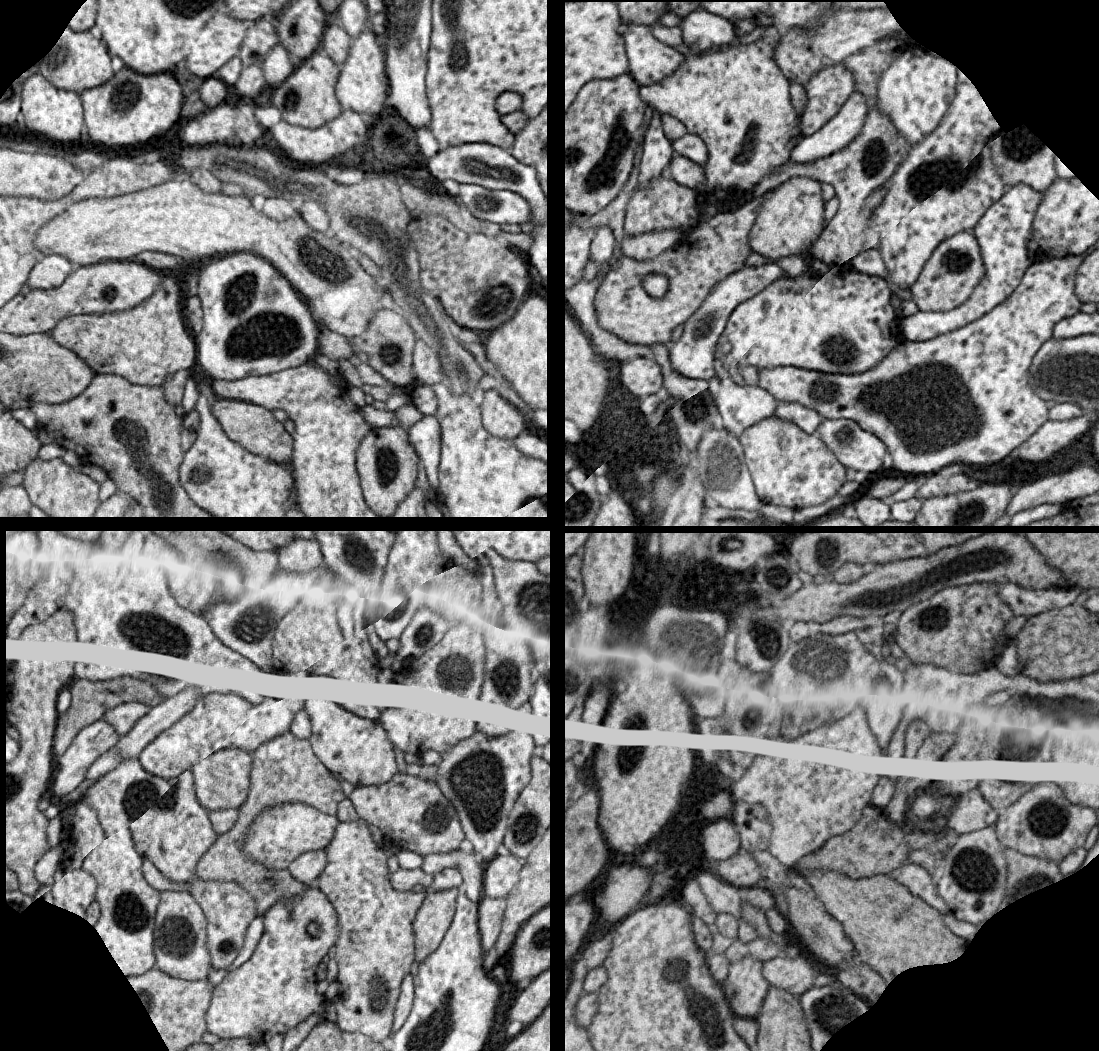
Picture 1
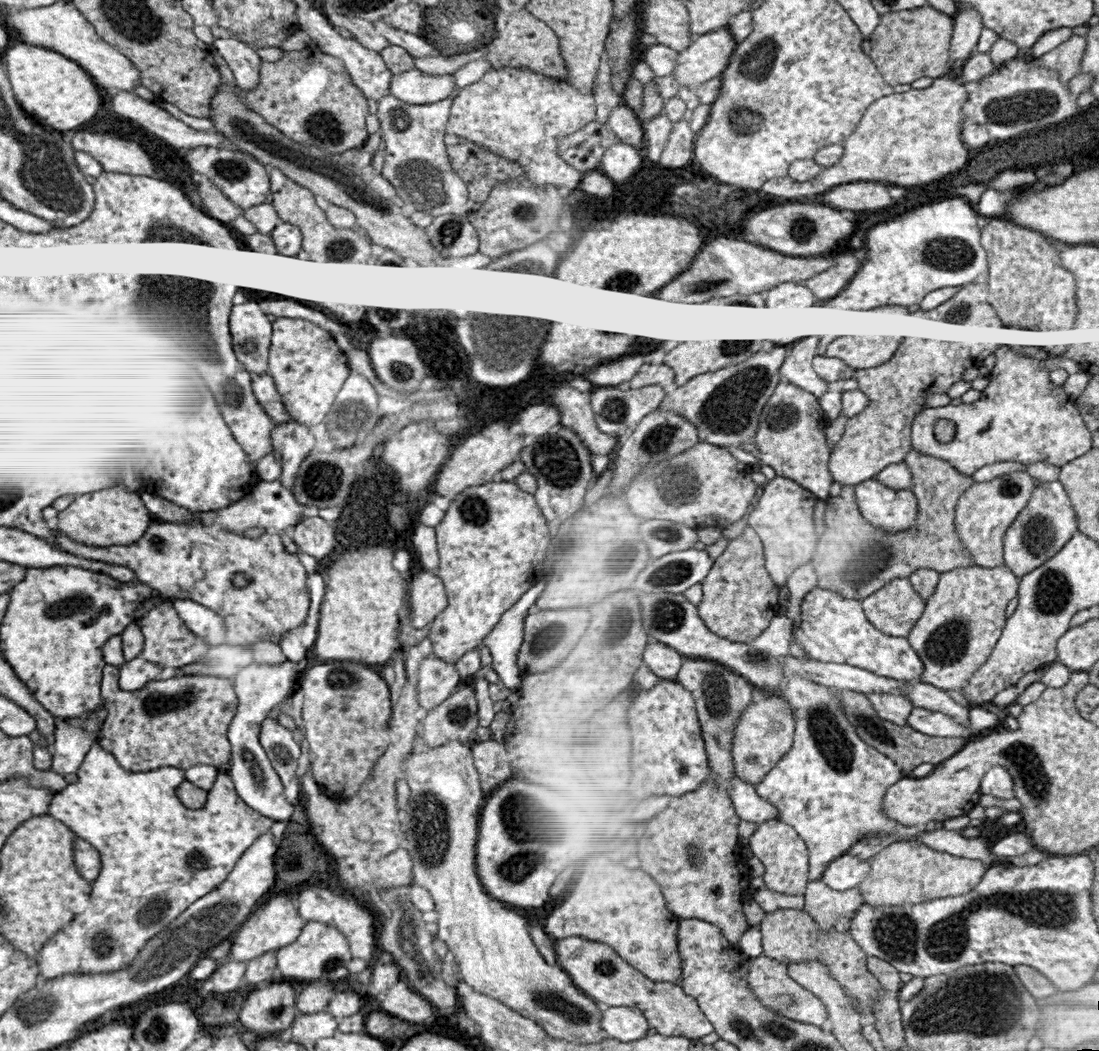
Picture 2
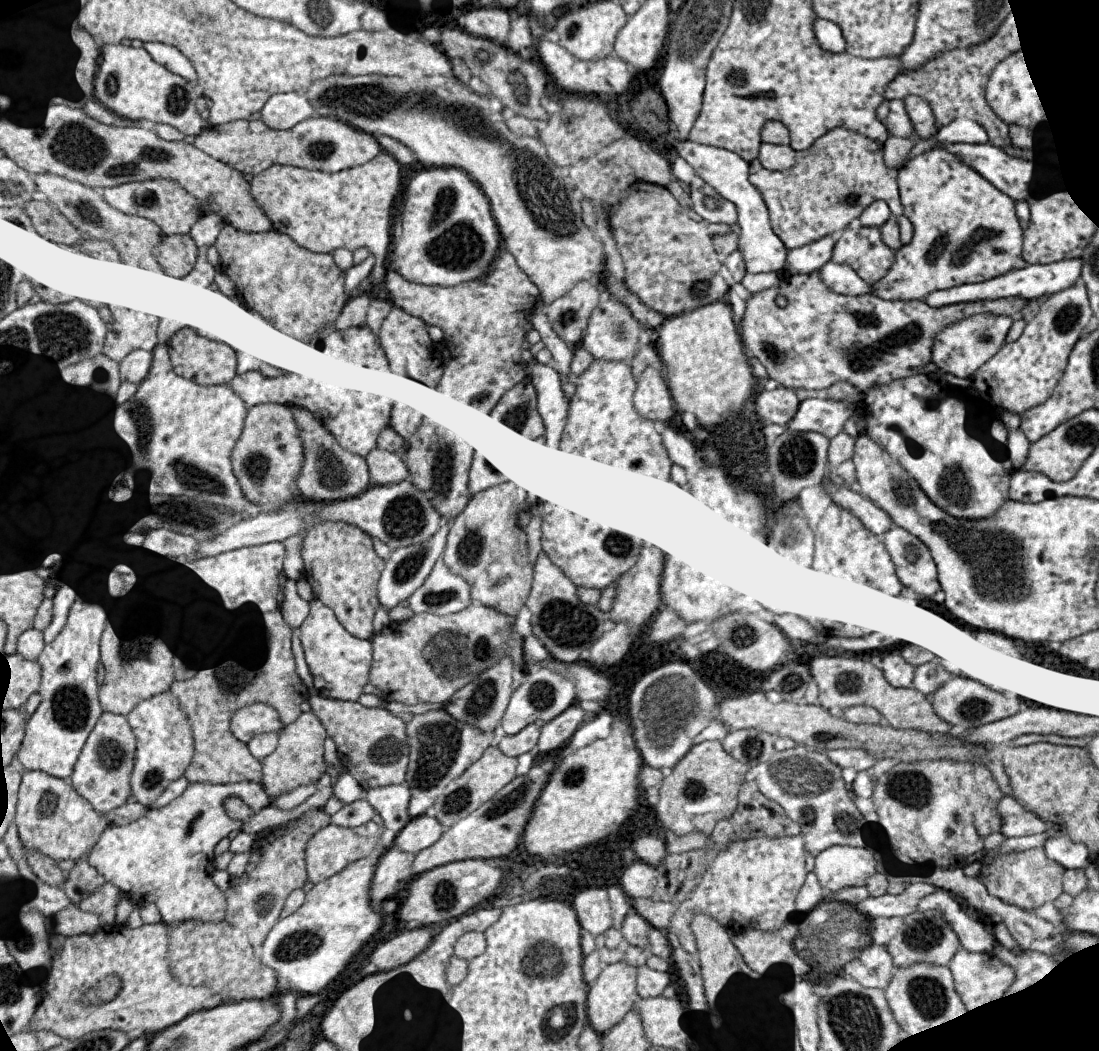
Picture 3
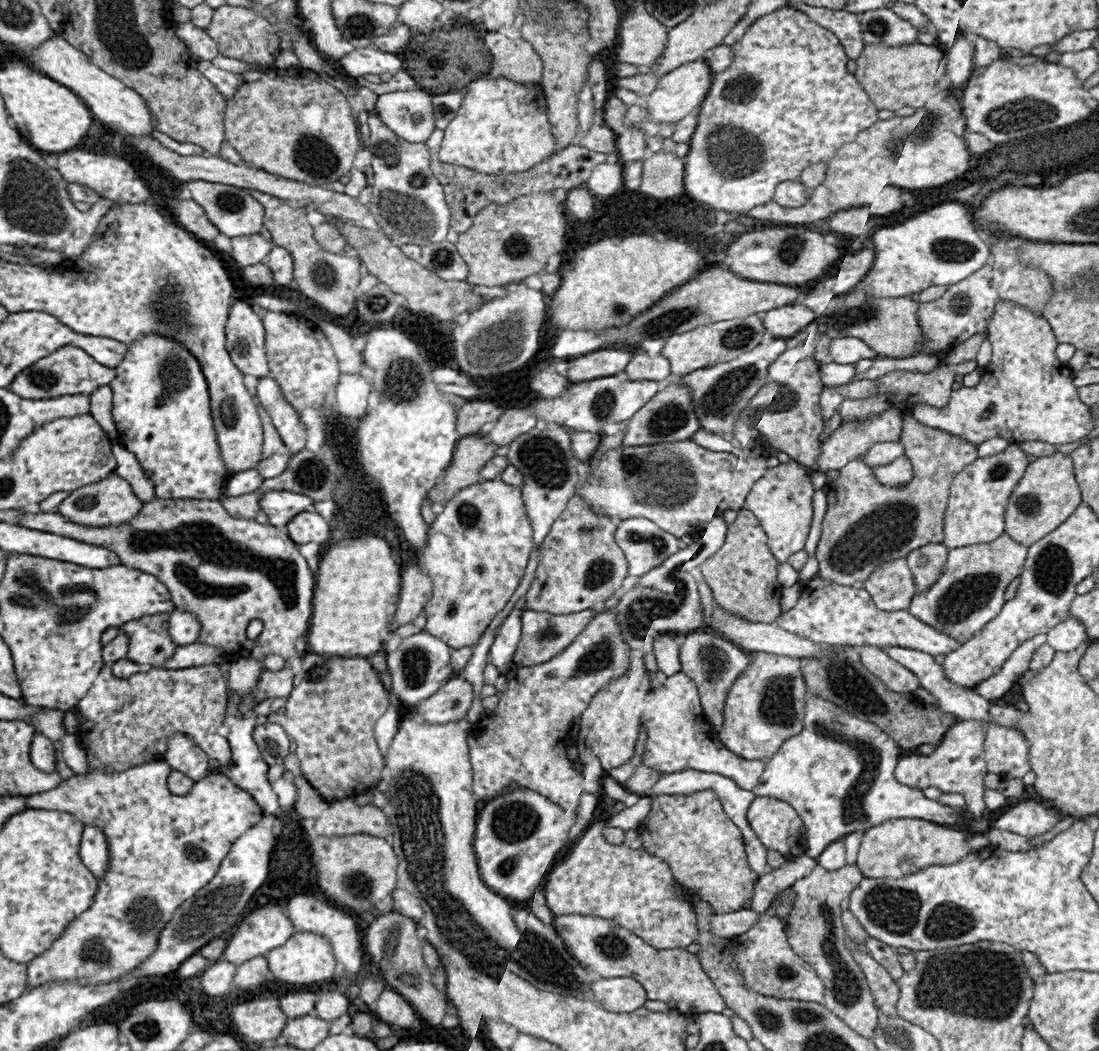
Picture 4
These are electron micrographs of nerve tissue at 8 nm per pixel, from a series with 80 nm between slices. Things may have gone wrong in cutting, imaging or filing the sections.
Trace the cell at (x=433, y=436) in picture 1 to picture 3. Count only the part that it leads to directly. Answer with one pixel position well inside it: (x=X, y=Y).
(x=553, y=404)

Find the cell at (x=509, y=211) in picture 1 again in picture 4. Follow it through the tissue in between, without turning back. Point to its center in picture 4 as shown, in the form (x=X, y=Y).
(x=272, y=739)

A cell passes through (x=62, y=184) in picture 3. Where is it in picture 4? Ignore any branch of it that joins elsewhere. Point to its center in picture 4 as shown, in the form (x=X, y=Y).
(x=814, y=932)

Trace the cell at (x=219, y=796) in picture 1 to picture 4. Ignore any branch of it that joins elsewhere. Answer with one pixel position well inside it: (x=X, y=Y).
(x=891, y=587)

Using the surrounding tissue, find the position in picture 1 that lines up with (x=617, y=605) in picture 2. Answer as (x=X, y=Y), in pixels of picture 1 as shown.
(x=371, y=555)

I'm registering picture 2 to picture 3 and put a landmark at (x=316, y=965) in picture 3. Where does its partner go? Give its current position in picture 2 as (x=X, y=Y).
(x=942, y=223)

